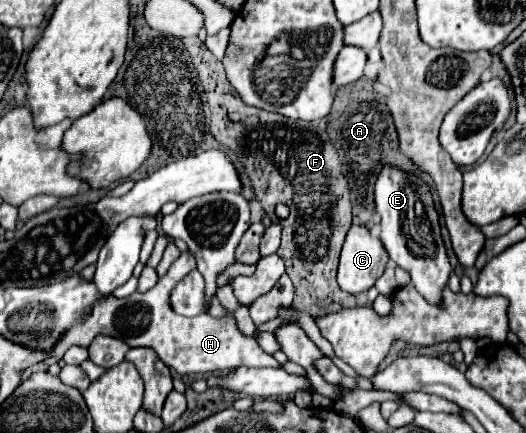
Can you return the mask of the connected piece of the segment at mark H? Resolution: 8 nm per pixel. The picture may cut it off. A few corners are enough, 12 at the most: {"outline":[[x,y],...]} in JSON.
{"outline":[[184,251],[146,293],[94,305],[56,345],[150,347],[180,375],[280,367],[236,321],[172,311]]}

